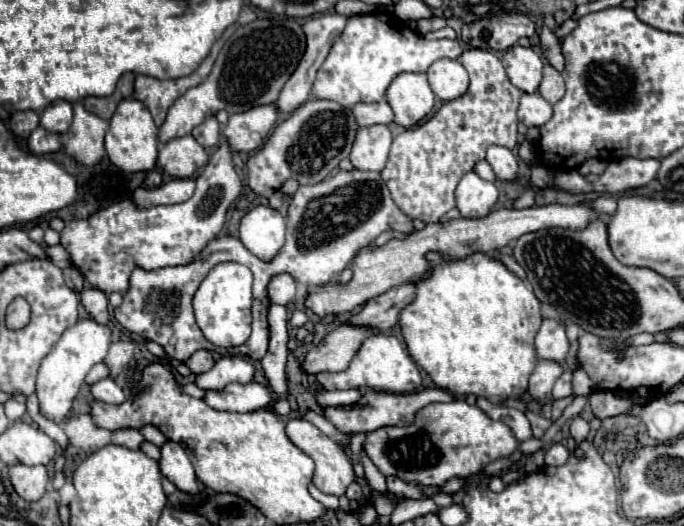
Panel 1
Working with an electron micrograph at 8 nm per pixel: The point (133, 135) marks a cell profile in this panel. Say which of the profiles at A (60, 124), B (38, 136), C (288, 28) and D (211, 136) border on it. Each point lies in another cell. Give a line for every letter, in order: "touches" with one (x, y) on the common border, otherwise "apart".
A: apart
B: apart
C: touches (157, 136)
D: apart

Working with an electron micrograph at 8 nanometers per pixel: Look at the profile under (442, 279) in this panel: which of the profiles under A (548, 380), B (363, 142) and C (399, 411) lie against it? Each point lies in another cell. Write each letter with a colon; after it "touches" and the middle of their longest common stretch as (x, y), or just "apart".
A: touches (530, 375)
B: apart
C: touches (446, 391)

